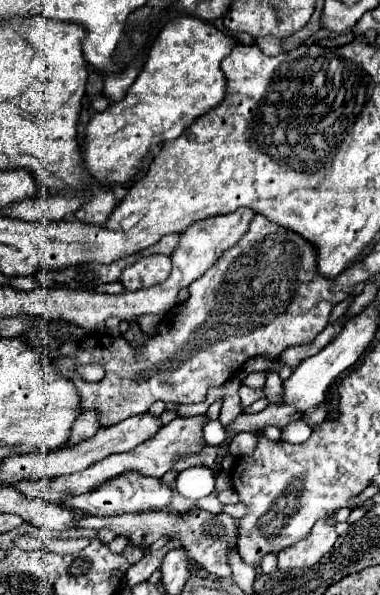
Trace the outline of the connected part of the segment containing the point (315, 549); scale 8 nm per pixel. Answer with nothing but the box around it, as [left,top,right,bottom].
[278,520,338,572]

